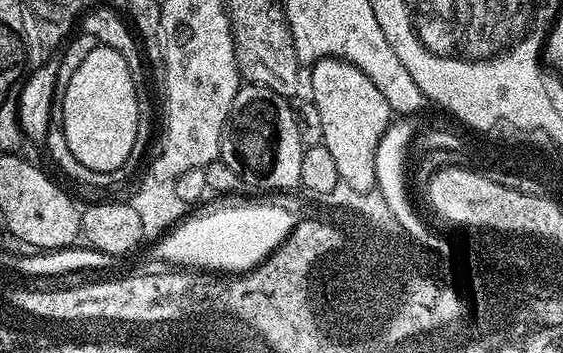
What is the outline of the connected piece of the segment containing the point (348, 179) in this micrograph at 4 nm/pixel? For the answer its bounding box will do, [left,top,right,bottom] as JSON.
[310,58,393,193]

